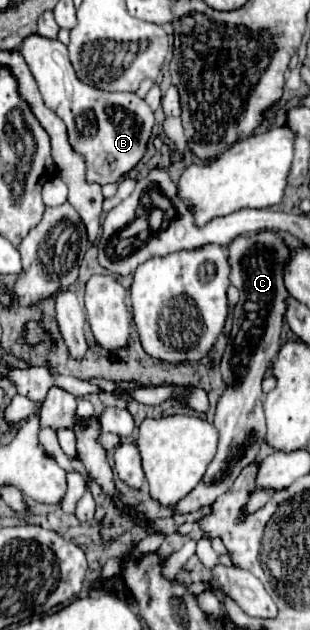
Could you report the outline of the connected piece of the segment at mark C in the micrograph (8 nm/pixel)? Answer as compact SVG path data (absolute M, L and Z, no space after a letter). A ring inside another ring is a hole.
M265 230L253 236L237 236L229 244L229 280L241 296L233 312L233 330L229 334L229 342L221 360L221 374L227 390L219 398L215 412L219 446L203 480L173 506L173 514L189 514L211 506L223 492L227 492L239 472L255 460L259 446L265 440L261 382L265 370L281 348L285 302L289 298L289 292L283 284L283 270L289 264L289 258L291 248L285 244L279 232Z

